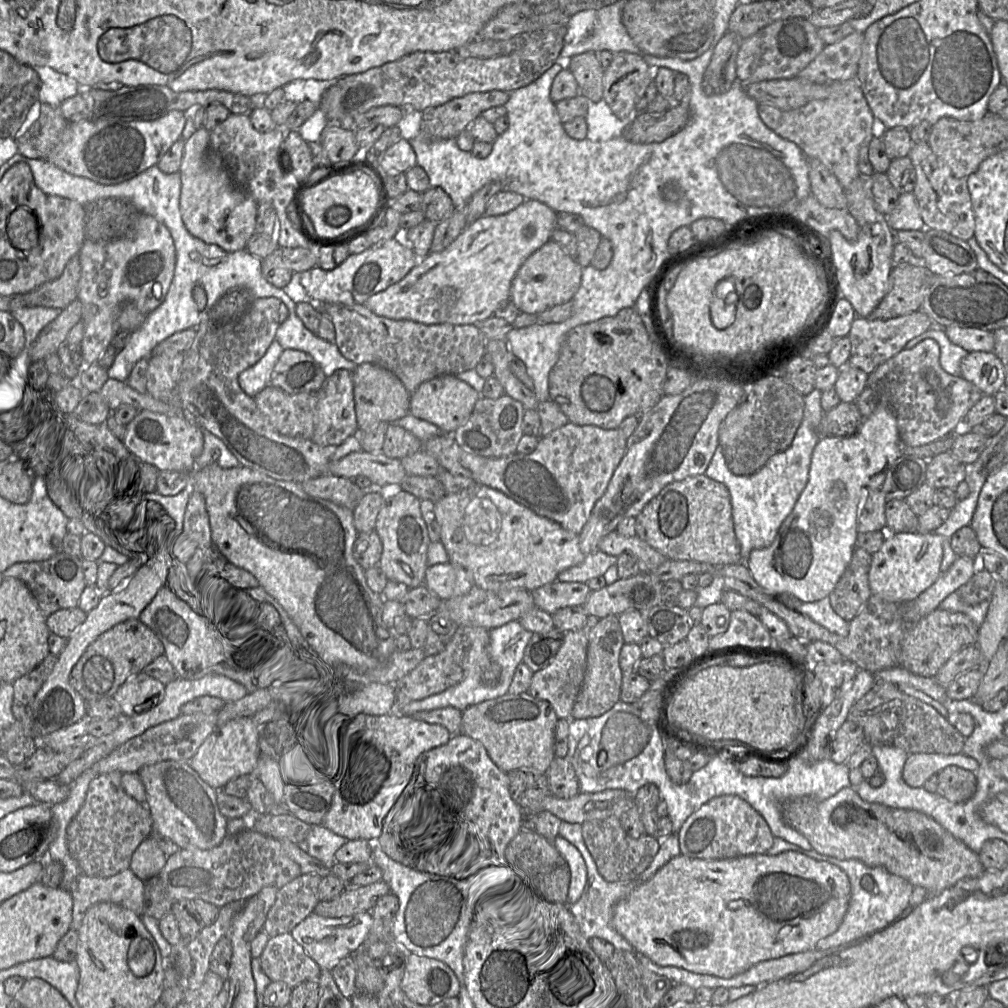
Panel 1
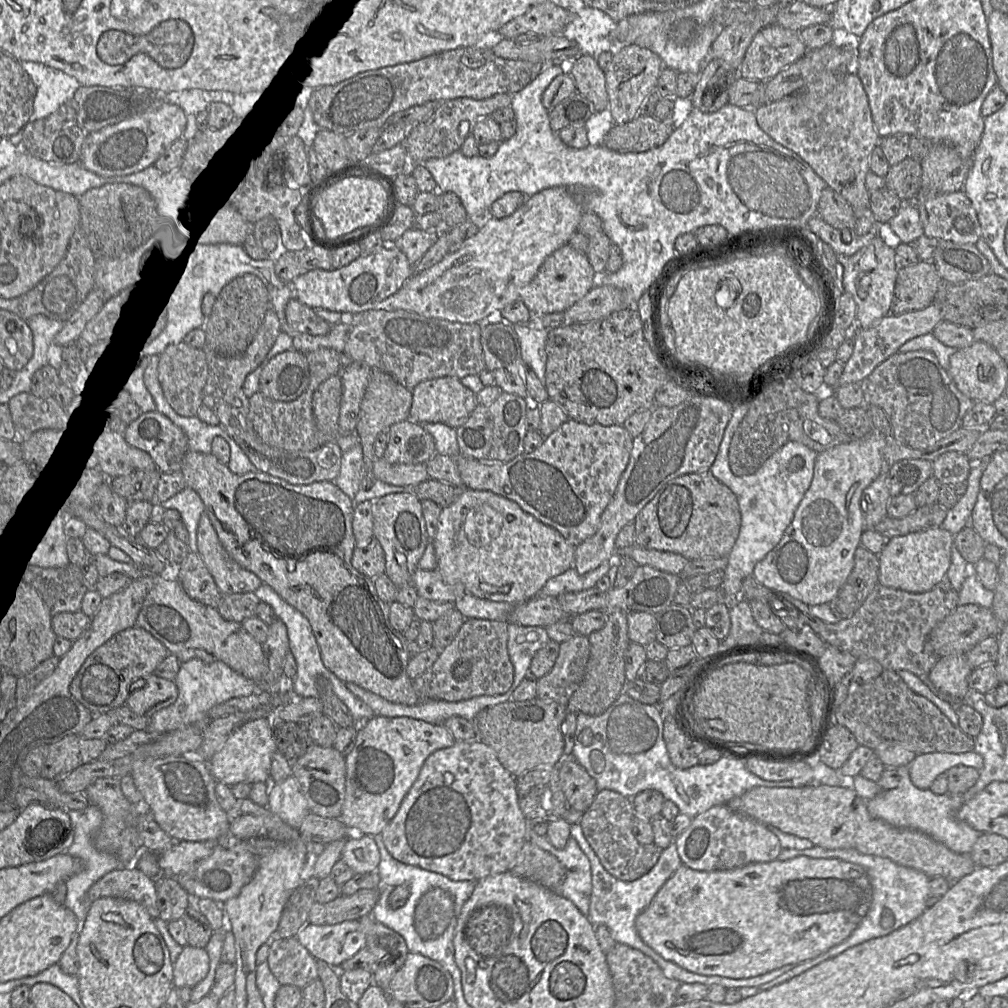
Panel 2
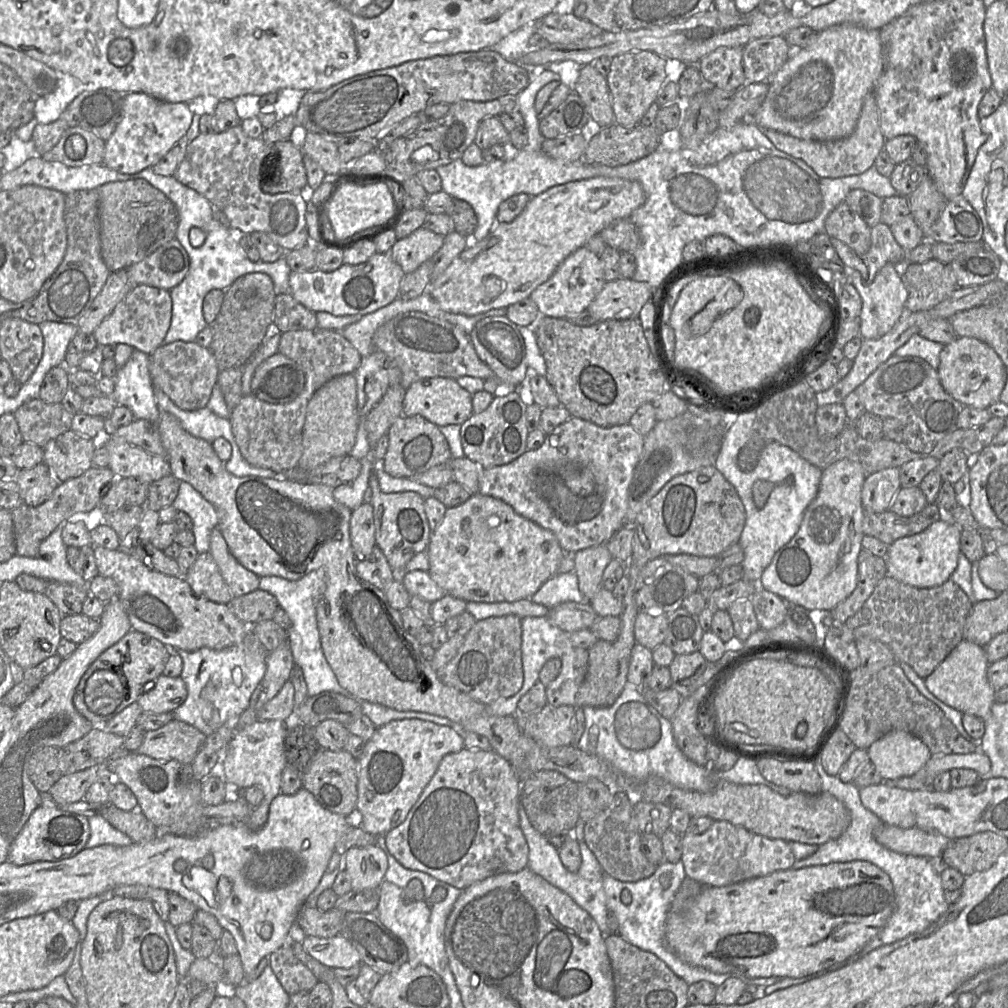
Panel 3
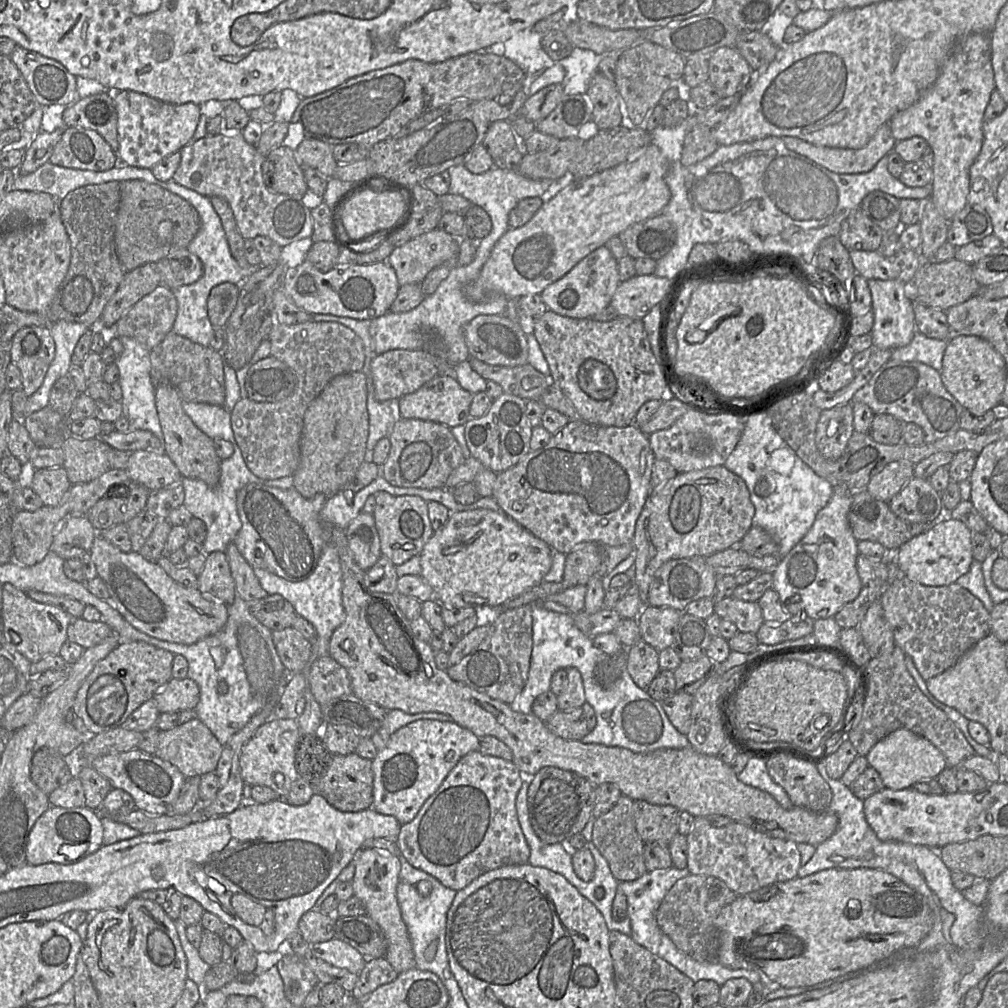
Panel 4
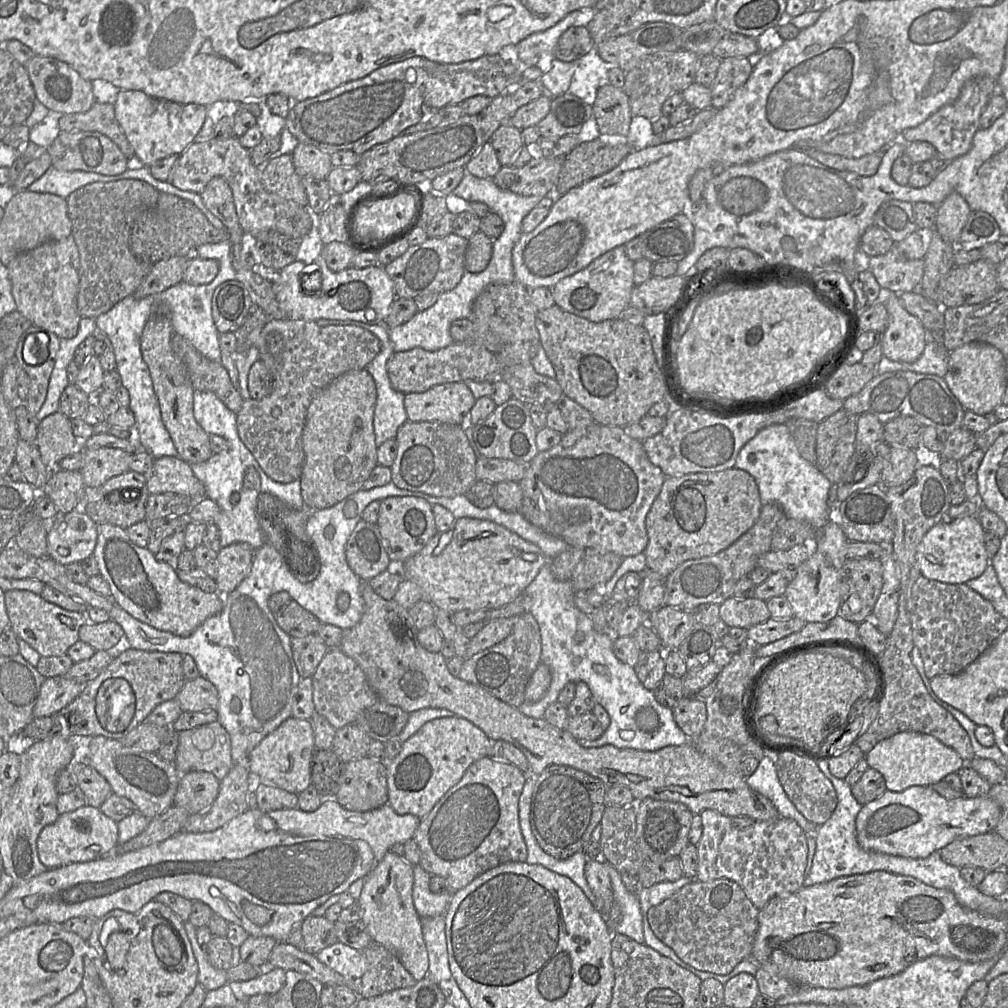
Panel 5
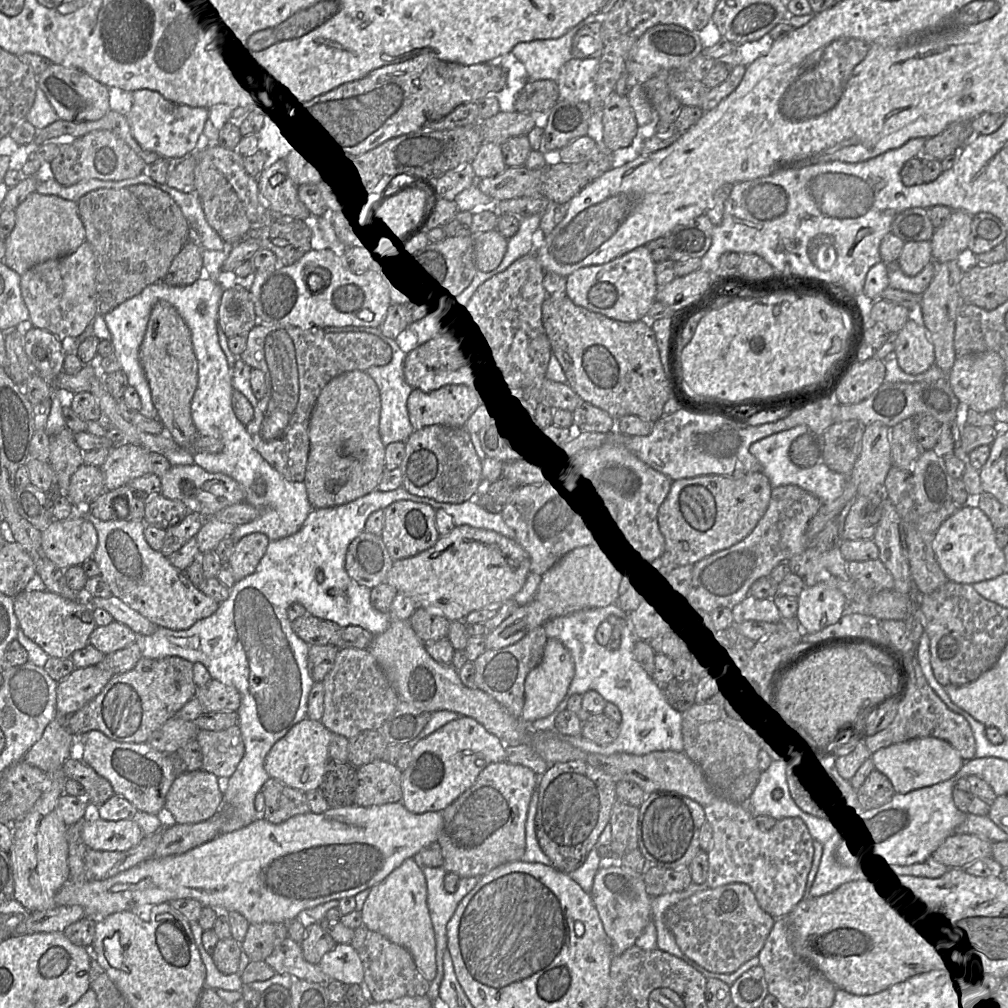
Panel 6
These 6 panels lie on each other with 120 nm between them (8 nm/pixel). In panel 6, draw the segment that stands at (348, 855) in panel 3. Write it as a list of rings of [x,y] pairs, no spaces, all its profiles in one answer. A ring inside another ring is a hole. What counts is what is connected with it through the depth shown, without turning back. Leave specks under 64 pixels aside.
[[[408,858],[383,881],[373,886],[361,910],[362,924],[393,943],[406,948],[425,979],[431,982],[436,976],[436,940],[427,905],[427,883],[423,868],[413,858]]]

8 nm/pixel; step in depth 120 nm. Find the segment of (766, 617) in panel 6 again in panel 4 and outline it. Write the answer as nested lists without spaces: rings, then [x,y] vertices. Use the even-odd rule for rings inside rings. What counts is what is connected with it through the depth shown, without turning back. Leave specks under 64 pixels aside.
[[[733,597],[715,600],[715,613],[721,618],[733,622],[739,632],[756,634],[765,622],[758,602],[744,601]]]

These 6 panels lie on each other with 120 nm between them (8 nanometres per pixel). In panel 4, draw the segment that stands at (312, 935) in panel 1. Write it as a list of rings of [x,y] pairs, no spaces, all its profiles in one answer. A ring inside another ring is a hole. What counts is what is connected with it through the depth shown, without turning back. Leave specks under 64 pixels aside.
[[[335,937],[310,945],[310,953],[315,958],[354,974],[359,974],[366,964],[366,959],[354,947]]]

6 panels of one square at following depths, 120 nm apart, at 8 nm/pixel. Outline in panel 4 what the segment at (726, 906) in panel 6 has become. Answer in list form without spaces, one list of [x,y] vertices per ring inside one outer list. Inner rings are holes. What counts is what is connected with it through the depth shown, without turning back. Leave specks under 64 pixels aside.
[[[690,874],[679,879],[667,892],[657,909],[656,921],[661,931],[680,951],[696,961],[717,962],[720,935],[716,919],[737,897],[734,891],[716,877]]]

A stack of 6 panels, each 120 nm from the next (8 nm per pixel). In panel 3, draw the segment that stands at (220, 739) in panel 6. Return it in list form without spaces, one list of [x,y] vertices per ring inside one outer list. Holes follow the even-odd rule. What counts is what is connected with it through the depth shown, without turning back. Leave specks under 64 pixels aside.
[[[172,720],[157,730],[146,731],[136,752],[158,760],[192,764],[205,739],[206,735],[196,727]]]

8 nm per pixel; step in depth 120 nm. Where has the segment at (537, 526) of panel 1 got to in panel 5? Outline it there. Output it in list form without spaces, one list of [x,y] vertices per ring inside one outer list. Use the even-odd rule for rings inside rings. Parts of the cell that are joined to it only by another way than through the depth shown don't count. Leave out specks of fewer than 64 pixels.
[[[463,517],[455,519],[448,531],[437,532],[419,552],[400,566],[402,577],[415,583],[421,589],[425,600],[435,609],[453,614],[461,610],[489,611],[508,604],[526,589],[548,561],[537,545],[507,528],[489,520]]]

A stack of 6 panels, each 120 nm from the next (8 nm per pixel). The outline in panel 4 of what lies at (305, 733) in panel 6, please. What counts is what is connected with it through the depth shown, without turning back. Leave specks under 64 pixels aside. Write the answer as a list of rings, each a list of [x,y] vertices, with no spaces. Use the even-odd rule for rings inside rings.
[[[271,718],[260,726],[242,749],[240,768],[245,784],[268,786],[285,799],[293,782],[299,777],[295,767],[295,752],[301,736],[296,719]]]

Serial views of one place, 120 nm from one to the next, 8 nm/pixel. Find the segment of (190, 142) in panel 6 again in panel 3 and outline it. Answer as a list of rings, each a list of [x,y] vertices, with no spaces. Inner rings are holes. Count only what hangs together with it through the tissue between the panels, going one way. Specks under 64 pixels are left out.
[[[146,93],[125,94],[121,114],[111,137],[105,141],[103,164],[123,174],[151,168],[178,142],[185,141],[194,113],[188,103],[172,103]]]

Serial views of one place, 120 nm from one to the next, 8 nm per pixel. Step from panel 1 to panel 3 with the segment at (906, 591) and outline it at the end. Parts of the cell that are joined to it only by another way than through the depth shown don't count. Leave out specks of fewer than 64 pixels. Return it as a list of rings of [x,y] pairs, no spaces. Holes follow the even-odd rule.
[[[945,517],[918,534],[897,539],[889,545],[885,557],[887,576],[916,588],[931,588],[944,584],[950,580],[957,567],[961,553],[961,532],[958,525]]]

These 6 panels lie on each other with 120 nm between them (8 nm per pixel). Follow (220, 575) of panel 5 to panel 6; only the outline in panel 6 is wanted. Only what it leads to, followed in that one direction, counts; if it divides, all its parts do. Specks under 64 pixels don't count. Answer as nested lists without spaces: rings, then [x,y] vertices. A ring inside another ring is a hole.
[[[263,533],[248,534],[237,542],[229,560],[229,567],[236,582],[255,572],[269,542]]]

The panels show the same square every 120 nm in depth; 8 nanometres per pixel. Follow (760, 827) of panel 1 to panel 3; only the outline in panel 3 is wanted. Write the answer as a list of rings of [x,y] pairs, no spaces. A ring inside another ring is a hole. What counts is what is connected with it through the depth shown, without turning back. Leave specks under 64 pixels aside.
[[[715,820],[701,834],[686,832],[682,835],[681,861],[687,877],[703,885],[721,887],[791,869],[796,858],[785,840],[768,838],[728,821]]]

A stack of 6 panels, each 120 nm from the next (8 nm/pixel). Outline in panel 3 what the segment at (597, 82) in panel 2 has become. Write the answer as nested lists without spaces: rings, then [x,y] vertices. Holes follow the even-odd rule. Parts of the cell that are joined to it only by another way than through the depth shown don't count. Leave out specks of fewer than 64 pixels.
[[[593,64],[581,67],[574,91],[586,104],[590,116],[602,128],[615,124],[612,95],[607,82]]]

